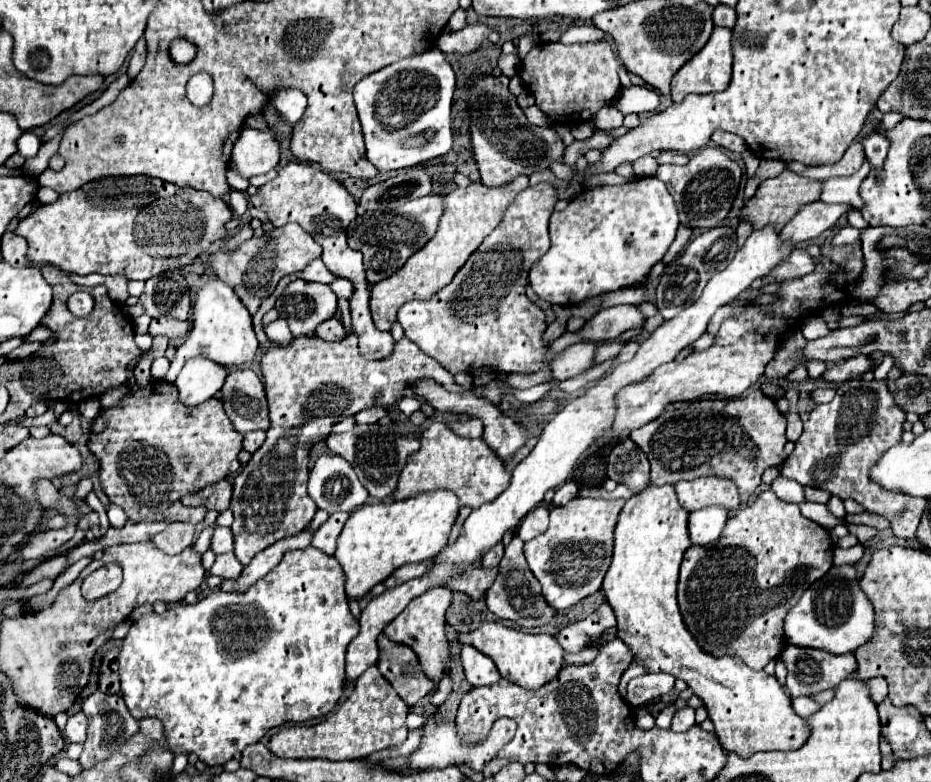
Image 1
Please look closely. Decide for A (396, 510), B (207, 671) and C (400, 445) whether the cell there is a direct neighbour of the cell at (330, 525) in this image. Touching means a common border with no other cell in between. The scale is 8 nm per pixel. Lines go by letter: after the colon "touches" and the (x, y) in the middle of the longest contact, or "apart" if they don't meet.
A: touches (339, 534)
B: touches (321, 550)
C: apart

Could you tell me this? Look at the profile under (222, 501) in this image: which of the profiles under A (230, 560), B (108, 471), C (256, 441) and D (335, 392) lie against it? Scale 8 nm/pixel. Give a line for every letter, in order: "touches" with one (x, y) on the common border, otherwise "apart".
A: apart
B: touches (205, 488)
C: apart
D: touches (231, 493)

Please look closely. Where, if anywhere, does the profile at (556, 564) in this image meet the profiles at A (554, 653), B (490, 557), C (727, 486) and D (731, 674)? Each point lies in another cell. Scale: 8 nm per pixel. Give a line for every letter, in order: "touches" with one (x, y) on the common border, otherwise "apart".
A: apart
B: apart
C: apart
D: touches (613, 545)

